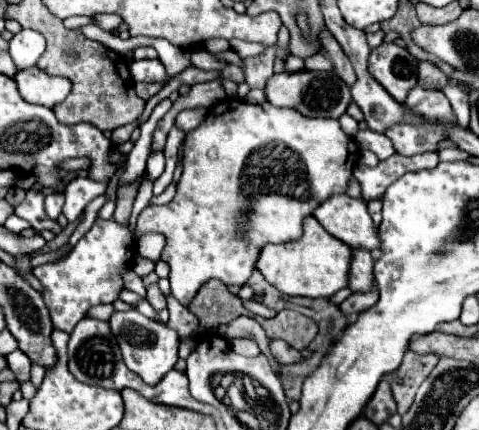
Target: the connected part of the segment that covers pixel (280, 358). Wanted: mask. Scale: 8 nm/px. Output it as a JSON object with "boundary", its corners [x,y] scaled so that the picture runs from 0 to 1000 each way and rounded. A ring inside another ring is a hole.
{"boundary":[[[566,791],[562,795],[562,814],[566,814],[566,828],[578,847],[616,847],[616,842],[633,842],[628,833],[628,819],[608,809],[599,795],[591,791]]]}

